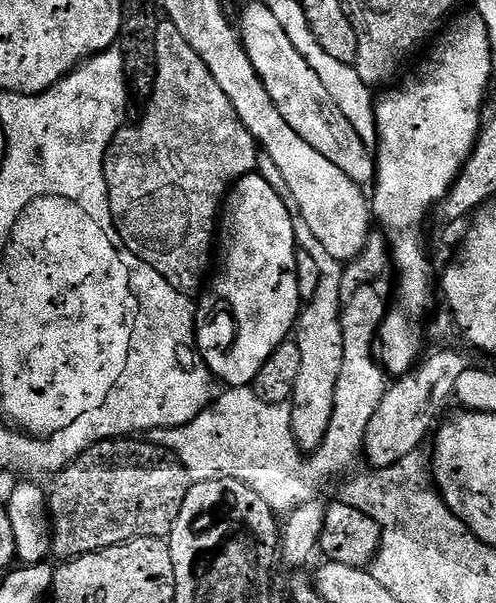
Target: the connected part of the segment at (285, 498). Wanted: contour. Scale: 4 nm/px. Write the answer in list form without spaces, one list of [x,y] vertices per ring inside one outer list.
[[[365,285],[359,288],[355,296],[343,303],[343,372],[339,372],[339,384],[335,384],[335,412],[327,436],[315,452],[306,456],[297,445],[291,426],[293,412],[286,403],[267,404],[259,400],[259,396],[255,396],[253,389],[248,386],[234,386],[218,393],[211,405],[187,424],[166,430],[148,431],[148,441],[169,450],[187,470],[192,483],[234,478],[247,484],[247,488],[255,488],[256,494],[263,496],[263,500],[267,500],[267,504],[275,512],[288,512],[308,502],[318,501],[322,497],[321,489],[328,484],[332,474],[341,474],[344,470],[351,469],[357,458],[359,462],[365,449],[367,426],[371,424],[371,418],[375,416],[375,410],[379,408],[379,402],[383,400],[387,389],[386,371],[375,357],[375,343],[379,338],[381,324],[385,321],[387,302],[373,289],[372,285]]]

